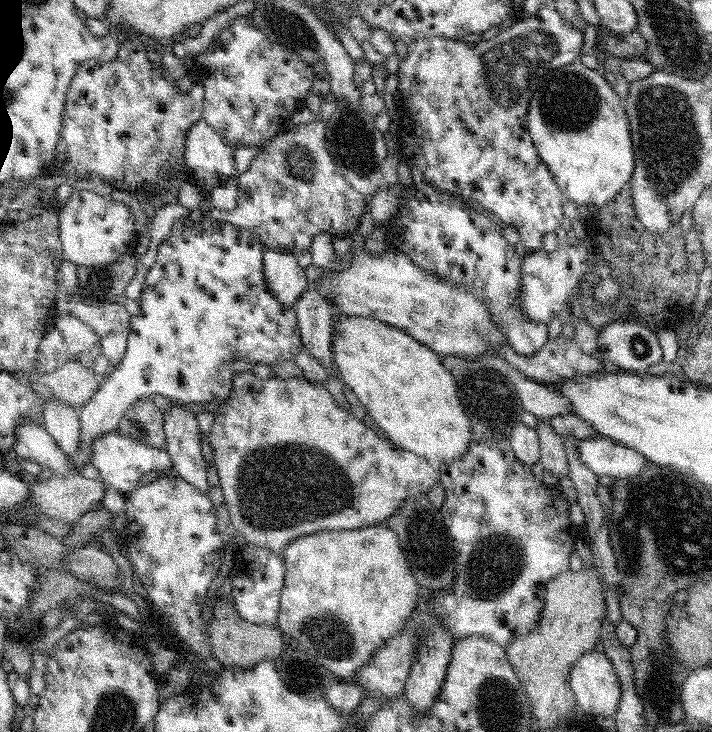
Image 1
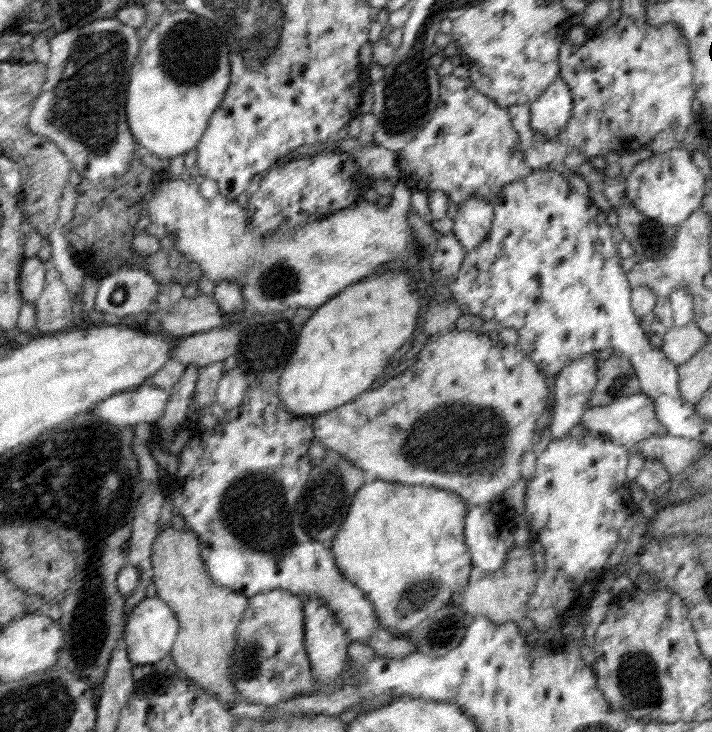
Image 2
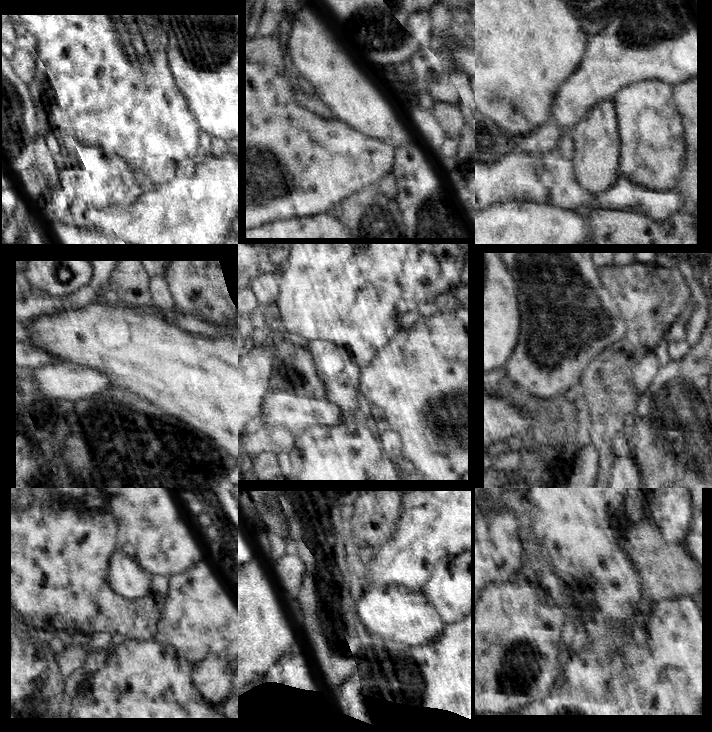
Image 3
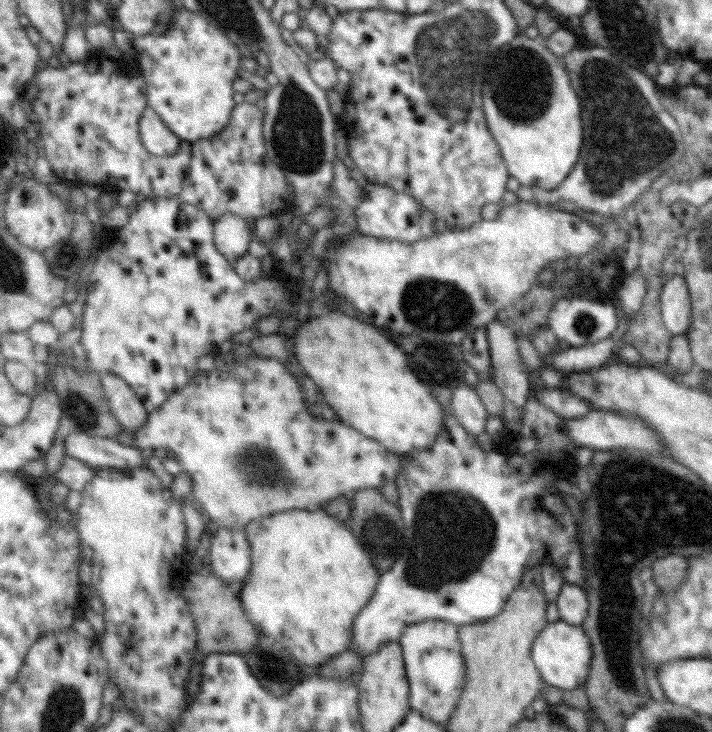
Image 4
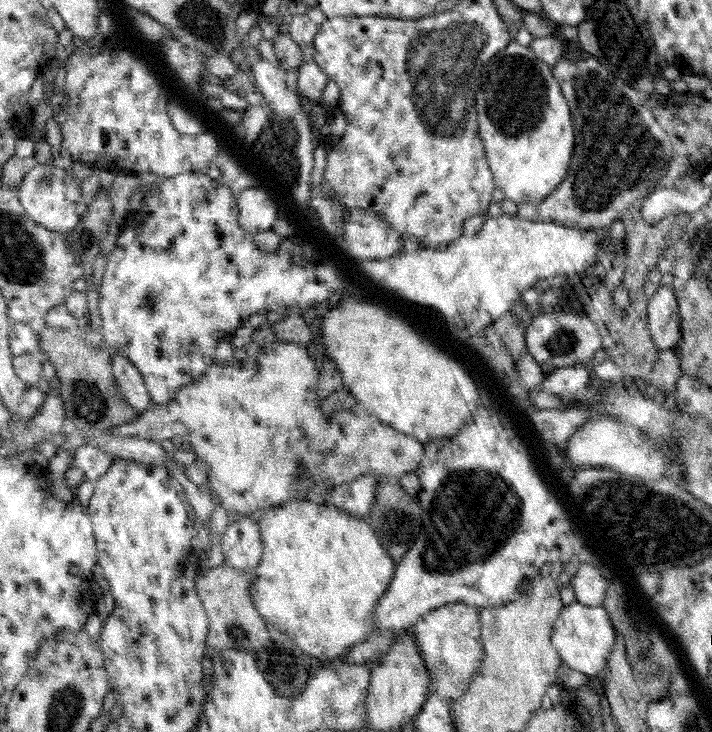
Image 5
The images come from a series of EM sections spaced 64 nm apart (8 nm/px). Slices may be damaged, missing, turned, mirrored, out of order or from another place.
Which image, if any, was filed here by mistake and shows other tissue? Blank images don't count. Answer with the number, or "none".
none

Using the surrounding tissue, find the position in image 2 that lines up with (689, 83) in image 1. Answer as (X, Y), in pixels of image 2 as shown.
(74, 29)

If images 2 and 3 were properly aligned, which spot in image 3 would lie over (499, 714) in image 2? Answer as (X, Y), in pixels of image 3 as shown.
(667, 691)

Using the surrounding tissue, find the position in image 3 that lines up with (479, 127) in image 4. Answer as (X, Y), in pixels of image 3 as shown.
(169, 82)

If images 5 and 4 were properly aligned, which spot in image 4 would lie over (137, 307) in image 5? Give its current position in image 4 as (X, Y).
(123, 319)

